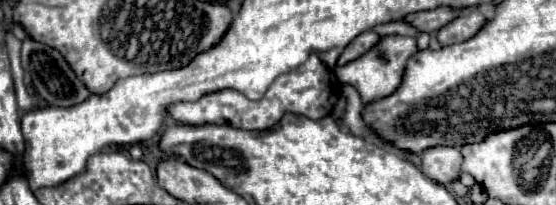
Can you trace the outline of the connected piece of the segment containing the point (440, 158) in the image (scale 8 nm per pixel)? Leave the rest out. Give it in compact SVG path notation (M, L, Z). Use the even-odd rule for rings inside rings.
M433 147L421 155L421 171L429 179L447 185L461 175L461 153L459 147Z

